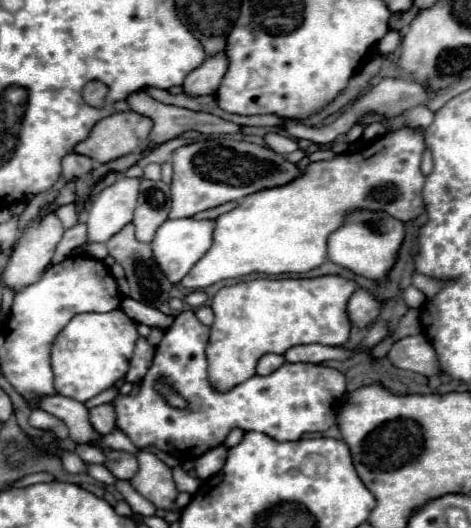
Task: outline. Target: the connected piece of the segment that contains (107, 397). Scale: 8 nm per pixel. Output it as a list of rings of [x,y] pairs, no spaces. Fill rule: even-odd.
[[[112,387],[109,390],[106,390],[101,394],[97,395],[96,397],[92,398],[91,400],[87,401],[85,403],[85,406],[87,406],[88,409],[91,409],[101,404],[110,403],[117,397],[118,394],[118,389]]]

